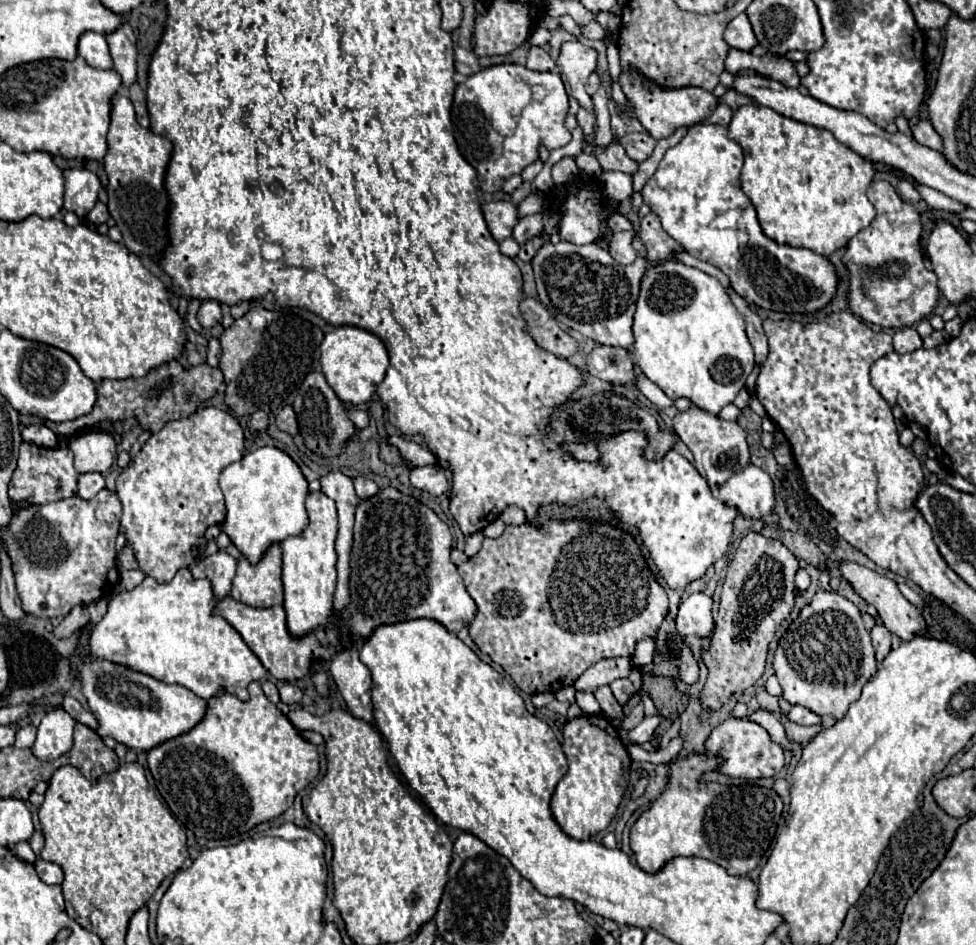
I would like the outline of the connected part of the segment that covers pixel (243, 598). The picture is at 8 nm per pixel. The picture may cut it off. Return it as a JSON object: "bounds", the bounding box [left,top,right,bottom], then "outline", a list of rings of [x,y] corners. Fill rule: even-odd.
{"bounds":[230,544,282,608],"outline":[[[272,544],[258,564],[250,564],[244,556],[238,560],[230,596],[254,608],[270,608],[282,604],[282,548]]]}

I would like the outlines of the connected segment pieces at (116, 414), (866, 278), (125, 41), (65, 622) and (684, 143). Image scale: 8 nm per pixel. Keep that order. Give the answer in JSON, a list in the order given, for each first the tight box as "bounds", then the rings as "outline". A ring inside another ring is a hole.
[{"bounds":[42,360,226,435],"outline":[[[178,360],[164,362],[158,368],[152,368],[142,378],[126,378],[126,380],[102,380],[98,386],[98,402],[90,414],[86,414],[73,421],[54,423],[42,420],[56,434],[71,435],[82,428],[94,426],[104,420],[126,420],[136,418],[138,424],[150,432],[156,434],[162,430],[162,426],[170,420],[188,418],[202,402],[210,400],[214,394],[220,394],[226,390],[224,376],[218,368],[212,368],[208,364],[200,364],[194,368],[182,368]]]},{"bounds":[844,180,938,330],"outline":[[[874,180],[870,186],[876,218],[848,242],[844,254],[844,264],[850,270],[848,300],[852,312],[860,320],[900,330],[928,318],[938,306],[938,278],[924,266],[924,254],[920,248],[922,224],[918,210],[910,202],[902,200],[890,182]]]},{"bounds":[106,22,138,86],"outline":[[[124,22],[118,30],[114,30],[112,34],[106,36],[106,42],[110,46],[110,54],[114,60],[114,70],[120,74],[122,78],[122,86],[130,86],[136,82],[136,58],[138,58],[138,50],[136,50],[136,36],[132,32],[132,28]]]},{"bounds":[54,606,90,638],"outline":[[[74,606],[62,620],[60,624],[54,628],[54,634],[58,638],[68,638],[76,628],[84,628],[88,624],[90,616],[88,616],[88,608],[86,606]]]},{"bounds":[642,124,838,314],"outline":[[[696,124],[676,146],[666,150],[658,170],[642,190],[644,202],[652,206],[652,212],[662,220],[662,228],[688,254],[720,268],[748,304],[786,314],[822,310],[836,294],[838,274],[834,264],[812,250],[776,244],[764,236],[754,206],[740,188],[742,162],[742,148],[728,138],[724,126]],[[744,212],[748,234],[736,228],[736,220]]]}]

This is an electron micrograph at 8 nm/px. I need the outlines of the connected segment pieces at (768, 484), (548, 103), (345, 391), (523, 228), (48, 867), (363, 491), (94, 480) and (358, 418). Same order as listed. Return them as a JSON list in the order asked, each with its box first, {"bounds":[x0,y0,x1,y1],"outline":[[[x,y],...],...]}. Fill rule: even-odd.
[{"bounds":[718,464,774,520],"outline":[[[750,464],[718,488],[718,498],[736,508],[744,518],[754,520],[774,510],[774,484],[768,472]]]},{"bounds":[452,64,572,192],"outline":[[[496,64],[456,86],[452,104],[454,138],[462,156],[476,168],[480,188],[496,192],[508,176],[520,174],[524,166],[538,158],[538,144],[554,150],[572,140],[564,126],[566,114],[568,96],[560,74],[534,72],[520,64]]]},{"bounds":[320,326,388,404],"outline":[[[338,326],[324,336],[320,344],[320,364],[326,382],[336,390],[336,396],[346,404],[366,404],[376,386],[382,382],[388,368],[388,352],[380,338],[356,326]]]},{"bounds":[514,214,544,244],"outline":[[[530,214],[530,216],[524,216],[518,220],[516,228],[514,228],[514,238],[522,244],[524,240],[536,236],[538,232],[542,232],[544,228],[544,222],[542,222],[542,214]]]},{"bounds":[34,858,64,884],"outline":[[[38,858],[38,860],[34,862],[34,868],[36,868],[38,876],[40,876],[46,884],[62,884],[64,872],[62,872],[62,868],[60,868],[56,862],[48,862],[48,860]]]},{"bounds":[354,476,378,500],"outline":[[[362,476],[356,478],[354,486],[356,486],[356,494],[358,494],[360,500],[368,500],[368,498],[378,494],[378,486],[372,480],[368,480],[368,478],[362,478]]]},{"bounds":[78,472,104,500],"outline":[[[98,472],[80,474],[80,480],[78,480],[78,496],[80,496],[80,498],[90,500],[90,498],[94,498],[102,488],[104,488],[104,476],[102,476],[102,474],[98,474]]]},{"bounds":[346,409,369,429],"outline":[[[346,409],[346,412],[358,429],[363,429],[368,426],[369,417],[367,412],[359,409]]]}]

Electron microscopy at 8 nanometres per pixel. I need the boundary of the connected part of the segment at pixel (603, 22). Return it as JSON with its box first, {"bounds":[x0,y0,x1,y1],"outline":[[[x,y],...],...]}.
{"bounds":[594,12,620,34],"outline":[[[598,12],[594,20],[600,26],[604,26],[610,34],[616,34],[620,28],[620,14],[616,14],[616,12]]]}

